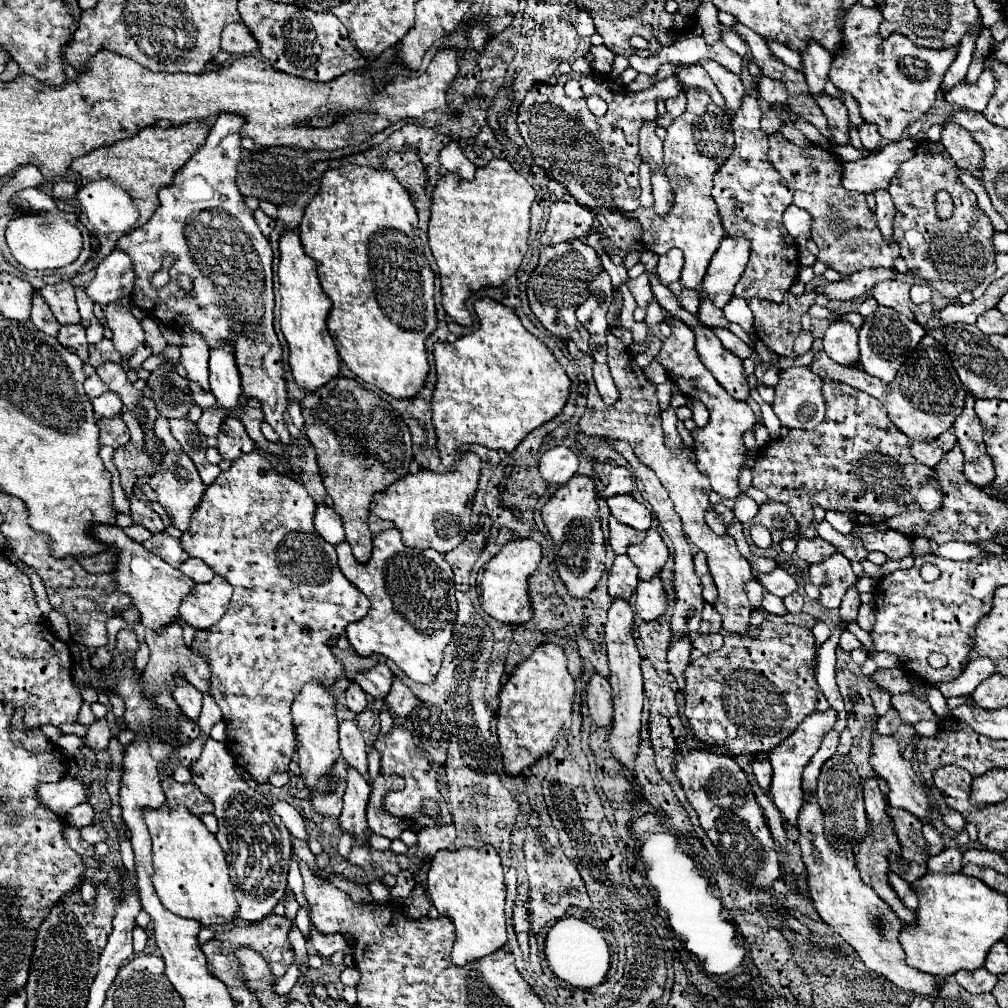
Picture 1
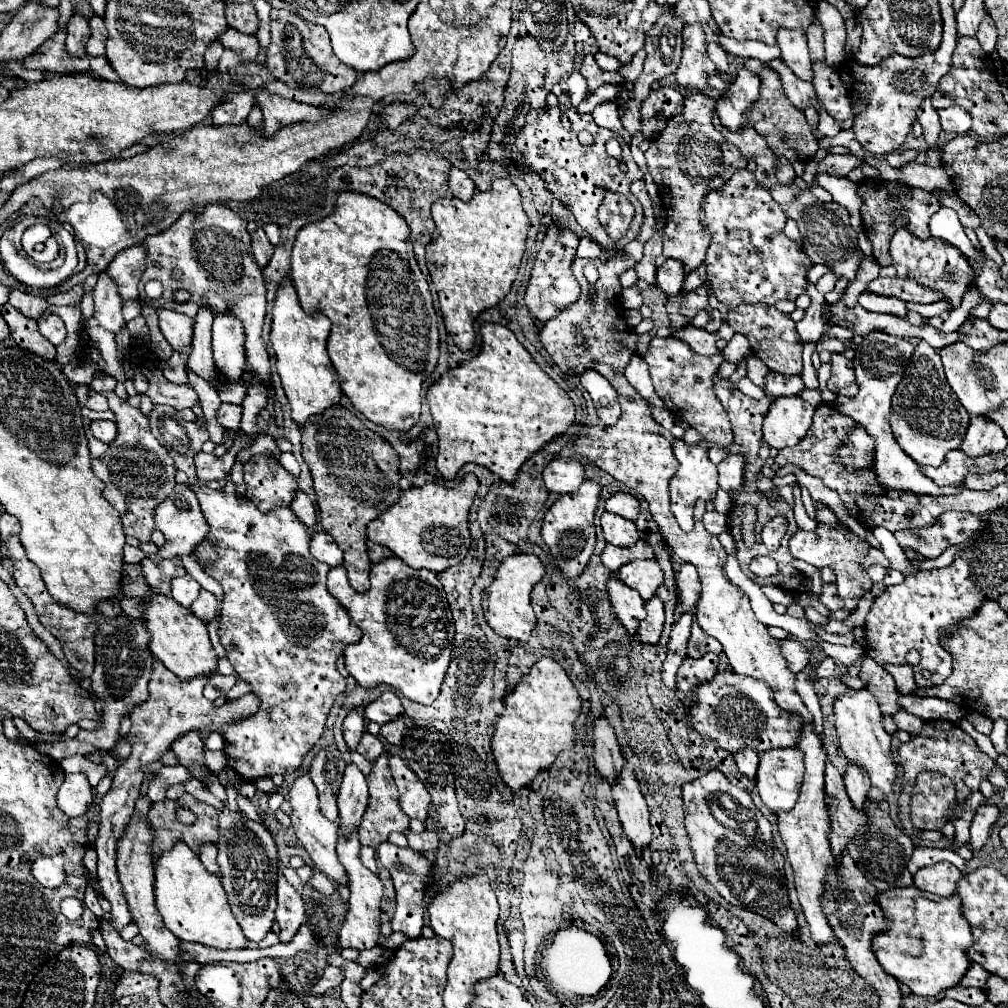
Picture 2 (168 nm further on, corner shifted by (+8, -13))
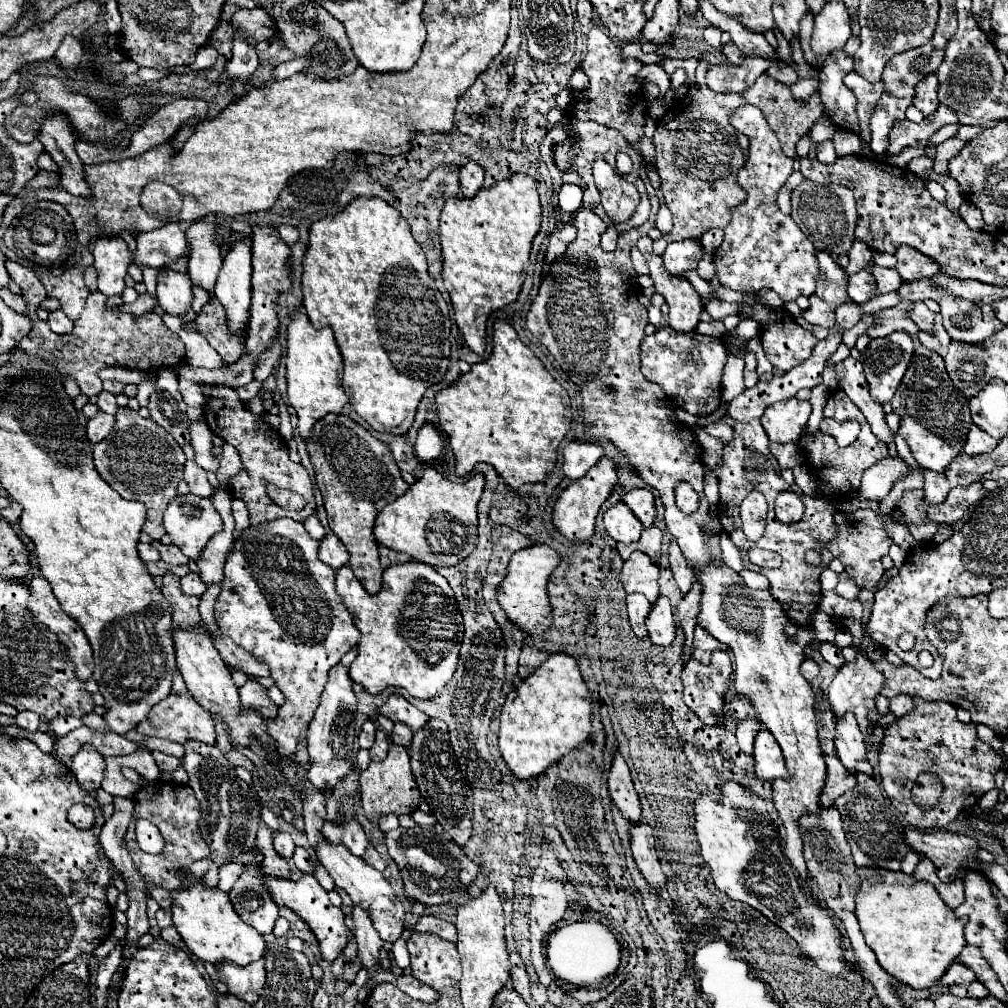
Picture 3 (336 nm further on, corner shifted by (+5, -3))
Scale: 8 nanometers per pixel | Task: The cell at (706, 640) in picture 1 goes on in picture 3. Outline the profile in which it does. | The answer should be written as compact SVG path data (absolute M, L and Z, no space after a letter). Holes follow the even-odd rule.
M715 651L711 665L703 665L703 663L697 663L695 659L689 659L683 669L683 677L681 677L683 679L683 701L707 727L723 725L727 721L723 709L725 709L725 695L731 683L731 673L733 673L731 659L725 651Z

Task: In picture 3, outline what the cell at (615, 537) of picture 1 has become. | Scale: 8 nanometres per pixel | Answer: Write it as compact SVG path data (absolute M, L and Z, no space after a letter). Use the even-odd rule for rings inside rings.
M651 525L651 527L643 529L643 535L641 535L639 541L629 543L629 545L617 543L617 549L621 551L623 561L625 561L625 557L631 555L633 551L643 551L643 553L647 553L647 555L651 557L653 563L657 563L659 557L661 557L661 537L663 537L663 531L661 531L659 527L655 527L655 525Z

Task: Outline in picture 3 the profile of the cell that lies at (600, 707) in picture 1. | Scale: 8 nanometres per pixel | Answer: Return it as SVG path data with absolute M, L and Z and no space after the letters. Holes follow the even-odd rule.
M615 753L613 767L611 767L609 779L607 779L607 789L609 789L609 797L613 799L613 803L621 811L621 815L629 823L639 823L641 821L641 803L639 803L637 791L633 787L631 775L629 775L629 767L619 753Z

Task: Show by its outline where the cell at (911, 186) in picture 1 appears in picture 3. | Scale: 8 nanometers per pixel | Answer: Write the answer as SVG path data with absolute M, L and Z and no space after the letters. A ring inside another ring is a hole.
M901 245L895 253L897 257L897 271L903 277L903 281L919 281L925 277L933 277L941 271L941 267L937 267L935 261L931 261L929 257L925 257L923 253L915 251L909 245Z

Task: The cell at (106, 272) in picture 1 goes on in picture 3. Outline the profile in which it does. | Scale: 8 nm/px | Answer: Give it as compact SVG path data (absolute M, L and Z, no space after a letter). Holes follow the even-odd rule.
M167 223L161 229L137 235L137 253L133 263L137 267L161 269L167 263L185 259L189 255L189 241L179 223Z

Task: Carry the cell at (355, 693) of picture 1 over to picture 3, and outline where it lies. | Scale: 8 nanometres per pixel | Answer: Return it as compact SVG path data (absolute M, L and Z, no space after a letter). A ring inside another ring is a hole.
M367 721L367 723L363 725L361 735L359 735L359 745L361 745L361 749L369 749L369 747L373 745L373 739L375 739L375 725L373 725L373 721Z

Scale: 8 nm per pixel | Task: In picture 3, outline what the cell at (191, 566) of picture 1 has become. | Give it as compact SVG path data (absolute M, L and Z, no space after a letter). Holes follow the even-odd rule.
M187 573L185 577L181 577L181 591L185 595L197 595L197 597L201 597L205 593L205 589L207 589L207 585L201 583L201 579L195 573Z

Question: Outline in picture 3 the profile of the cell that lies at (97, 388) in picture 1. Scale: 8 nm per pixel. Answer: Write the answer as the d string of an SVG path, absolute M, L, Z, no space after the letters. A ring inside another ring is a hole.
M101 391L99 393L99 401L97 401L97 407L103 411L103 413L109 413L109 415L115 415L117 413L117 401L115 401L115 395L107 393L107 391Z

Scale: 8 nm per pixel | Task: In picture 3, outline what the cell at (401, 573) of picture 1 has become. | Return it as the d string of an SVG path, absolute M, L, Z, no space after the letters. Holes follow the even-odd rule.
M411 561L385 569L383 589L375 597L363 589L349 567L337 571L335 587L361 631L357 657L349 665L351 679L371 695L387 687L401 687L415 699L437 697L457 669L463 639L463 617L449 583L433 567ZM403 633L413 633L417 645L409 643Z

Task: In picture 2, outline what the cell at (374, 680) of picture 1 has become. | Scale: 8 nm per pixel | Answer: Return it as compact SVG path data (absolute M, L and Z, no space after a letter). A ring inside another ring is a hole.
M384 691L376 701L368 703L364 707L364 715L368 721L374 721L378 725L384 725L392 719L396 719L398 715L402 715L404 709L402 709L402 703L400 699L396 697L396 693L392 691Z

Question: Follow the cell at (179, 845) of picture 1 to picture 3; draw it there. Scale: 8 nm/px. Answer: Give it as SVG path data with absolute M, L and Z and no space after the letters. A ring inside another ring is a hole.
M197 881L191 887L181 891L173 891L173 925L179 931L181 939L185 941L187 949L203 963L235 963L235 965L249 965L265 955L265 941L263 937L243 923L239 915L233 911L229 895L203 885Z

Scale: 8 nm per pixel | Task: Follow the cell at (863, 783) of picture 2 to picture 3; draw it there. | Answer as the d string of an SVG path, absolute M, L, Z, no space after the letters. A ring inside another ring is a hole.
M845 715L845 719L835 717L835 753L849 771L855 771L855 763L865 759L865 739L863 739L853 715Z

